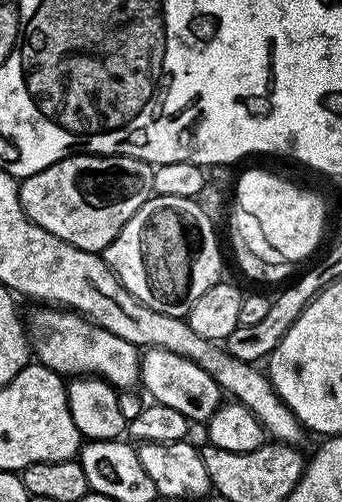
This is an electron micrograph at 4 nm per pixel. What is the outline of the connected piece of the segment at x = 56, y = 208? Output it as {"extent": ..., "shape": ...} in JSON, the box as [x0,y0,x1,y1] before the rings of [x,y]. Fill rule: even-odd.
{"extent":[20,153,154,254],"shape":[[[95,153],[70,155],[20,182],[21,206],[33,222],[43,227],[43,231],[51,231],[51,235],[83,251],[100,254],[112,243],[115,235],[119,235],[127,219],[131,219],[131,215],[135,215],[135,211],[139,211],[139,207],[154,196],[153,171],[154,166],[148,165],[143,159],[98,157]]]}

